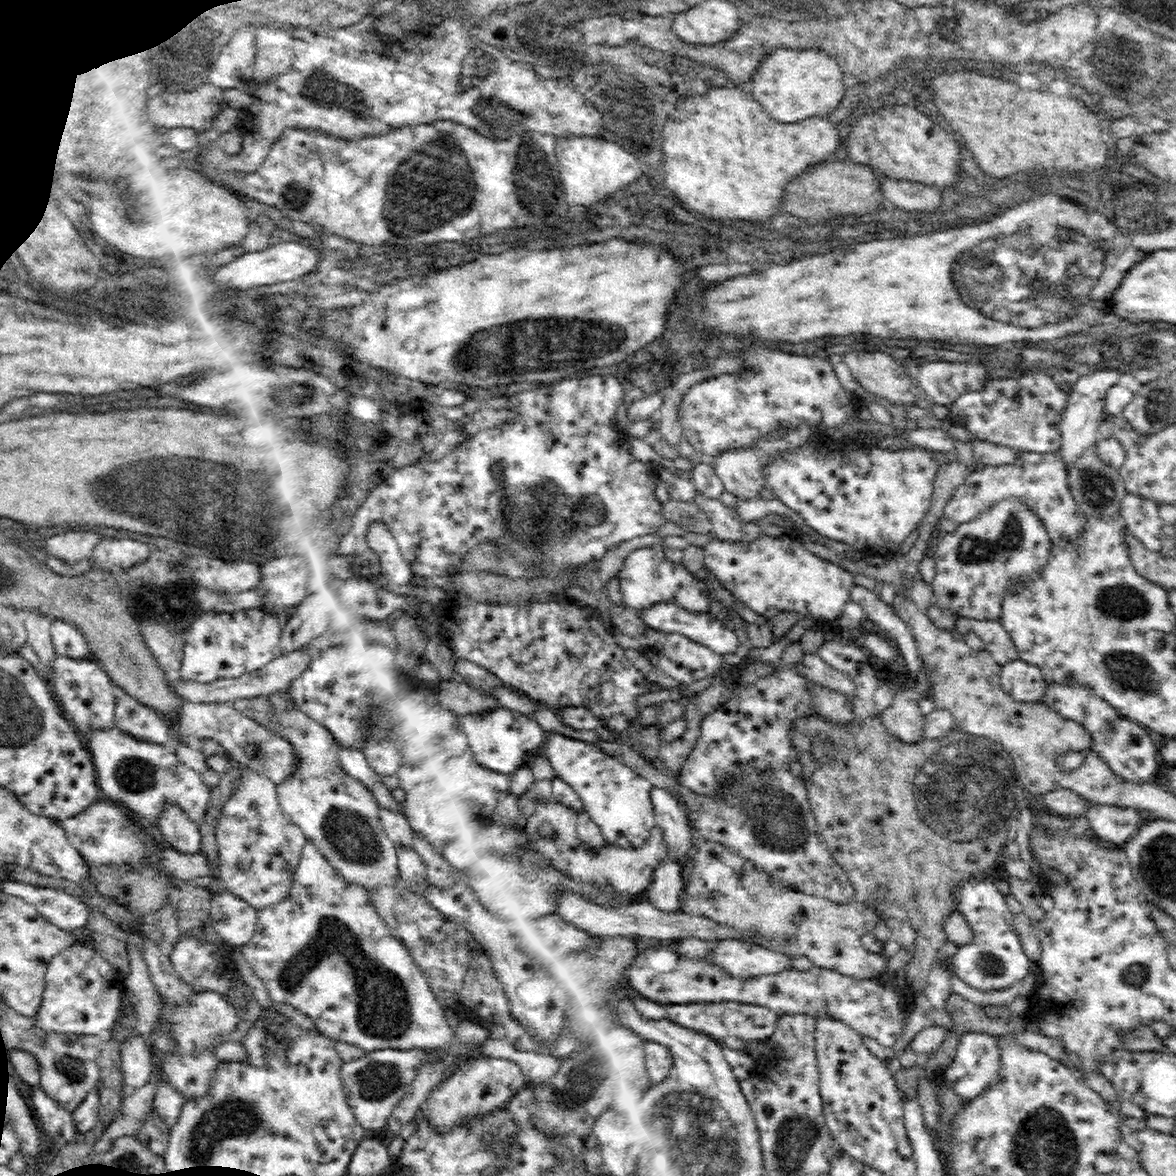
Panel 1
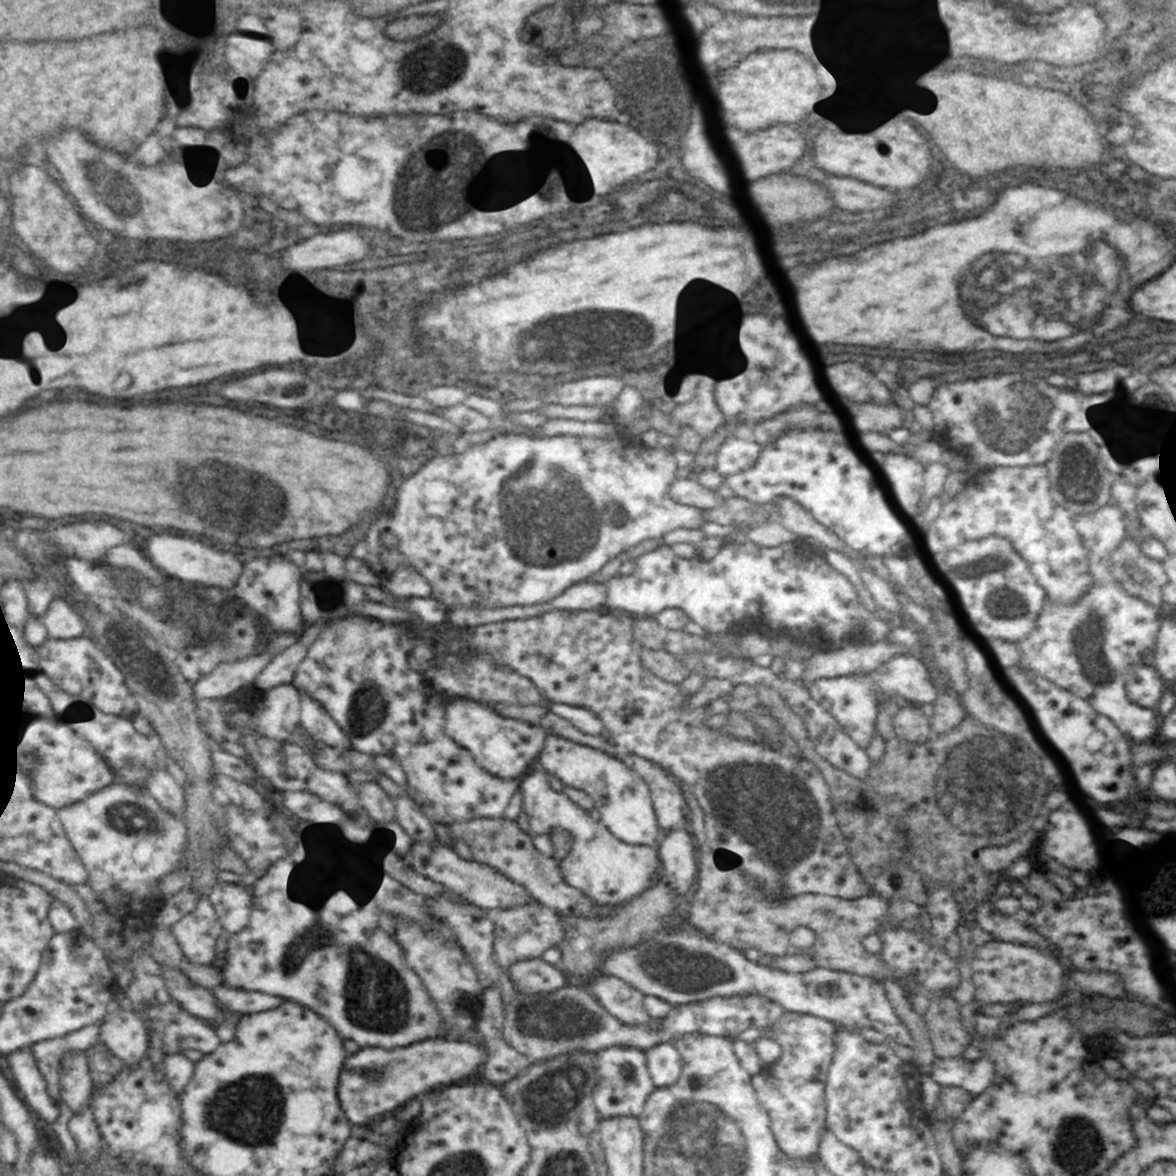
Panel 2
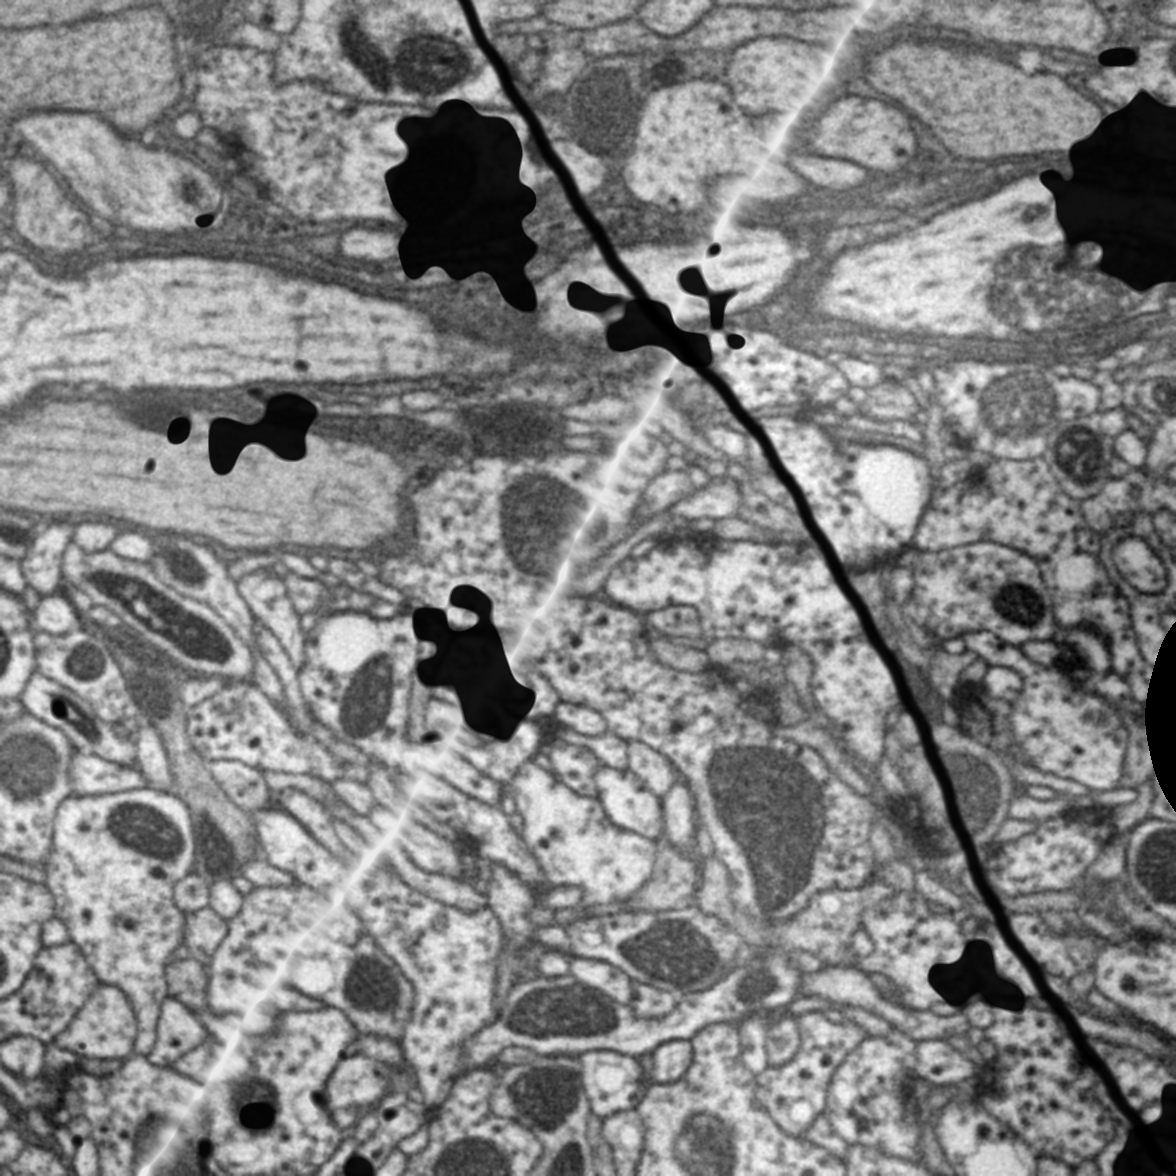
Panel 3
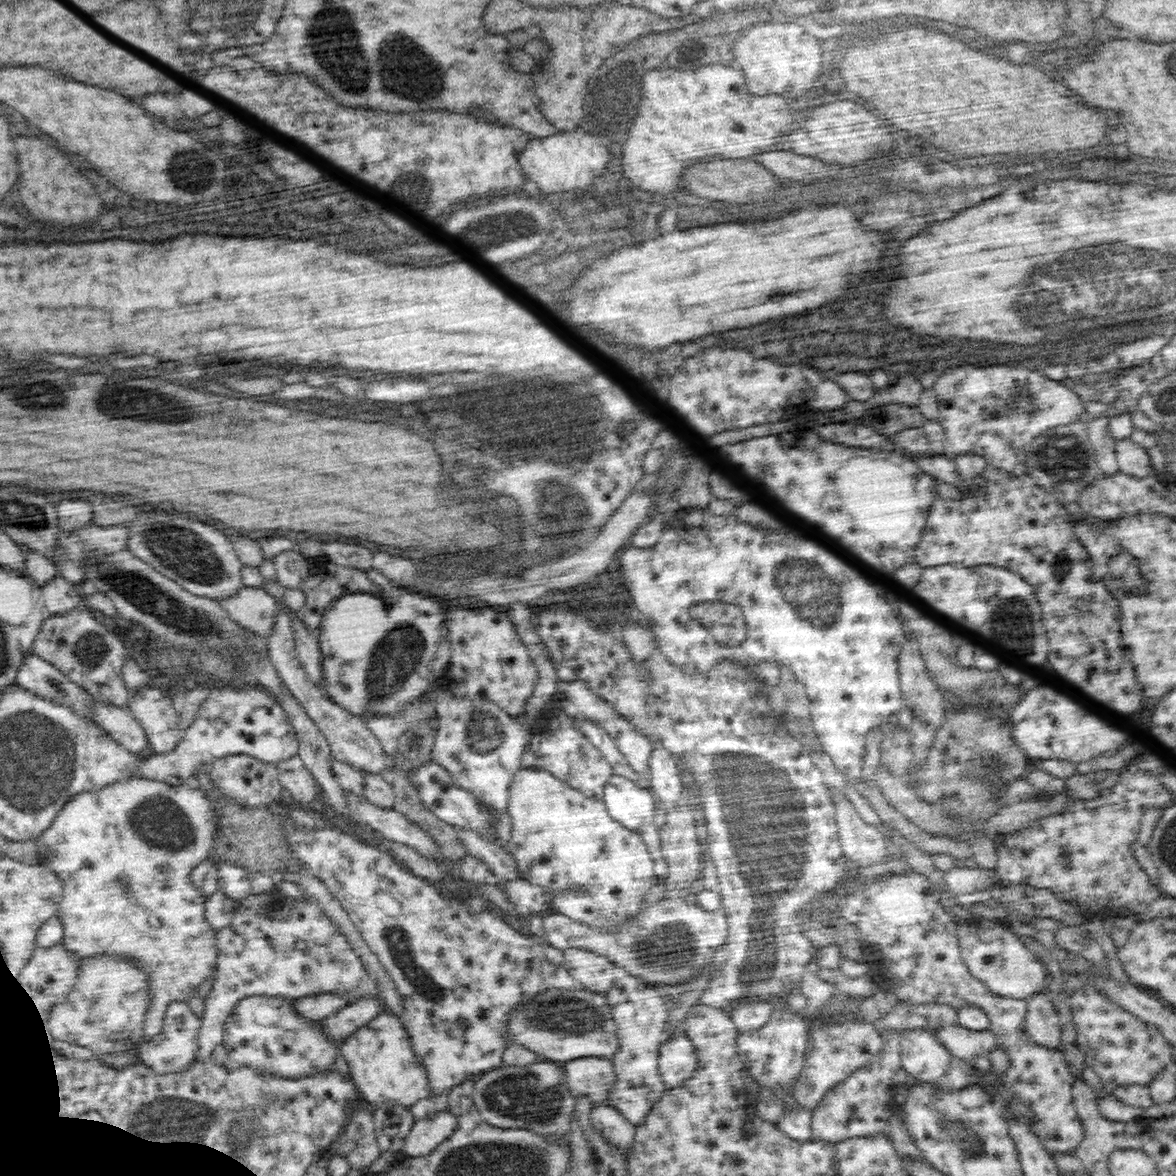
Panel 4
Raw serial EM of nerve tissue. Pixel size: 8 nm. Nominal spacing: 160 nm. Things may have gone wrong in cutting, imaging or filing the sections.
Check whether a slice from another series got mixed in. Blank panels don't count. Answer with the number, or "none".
none

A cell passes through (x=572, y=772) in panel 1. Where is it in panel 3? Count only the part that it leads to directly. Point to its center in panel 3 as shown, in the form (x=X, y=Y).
(x=630, y=805)

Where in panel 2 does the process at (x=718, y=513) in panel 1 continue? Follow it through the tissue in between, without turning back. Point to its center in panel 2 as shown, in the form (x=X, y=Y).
(x=686, y=491)

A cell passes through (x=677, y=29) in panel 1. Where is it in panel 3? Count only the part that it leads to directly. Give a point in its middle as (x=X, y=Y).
(x=677, y=6)

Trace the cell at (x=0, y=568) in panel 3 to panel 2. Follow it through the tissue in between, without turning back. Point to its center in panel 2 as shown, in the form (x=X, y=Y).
(x=13, y=596)

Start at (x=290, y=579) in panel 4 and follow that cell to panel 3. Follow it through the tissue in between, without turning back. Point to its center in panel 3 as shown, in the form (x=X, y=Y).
(x=307, y=594)

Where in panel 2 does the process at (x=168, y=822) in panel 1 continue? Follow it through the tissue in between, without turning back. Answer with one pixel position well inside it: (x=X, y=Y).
(x=161, y=785)

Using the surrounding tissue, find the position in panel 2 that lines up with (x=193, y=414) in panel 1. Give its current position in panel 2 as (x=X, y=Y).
(x=195, y=407)

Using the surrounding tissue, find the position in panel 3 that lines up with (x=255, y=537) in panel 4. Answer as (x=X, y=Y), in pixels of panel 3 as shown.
(x=249, y=549)

